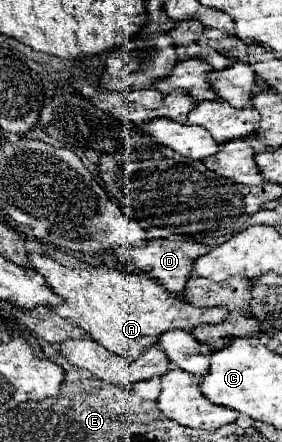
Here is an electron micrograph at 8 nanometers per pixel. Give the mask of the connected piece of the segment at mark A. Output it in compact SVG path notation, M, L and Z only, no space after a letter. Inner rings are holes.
M33 253L31 263L47 279L47 285L63 297L63 305L53 307L53 311L61 317L73 319L77 327L87 331L97 343L125 359L139 357L139 353L155 345L165 331L193 331L199 325L217 325L229 317L229 309L225 307L195 307L171 295L155 279L143 275L123 275L107 267L71 269L37 253Z

